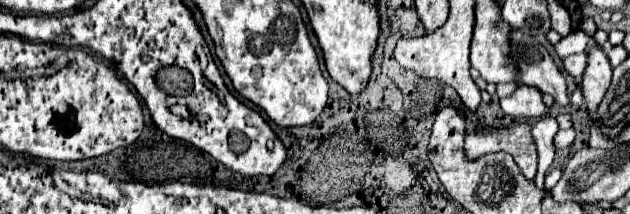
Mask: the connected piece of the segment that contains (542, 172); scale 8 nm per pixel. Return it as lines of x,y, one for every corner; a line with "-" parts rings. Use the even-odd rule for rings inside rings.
542,117
532,125
532,135
538,152
538,169
534,182
539,189
544,188
544,180
554,160
554,135
558,133
558,123
554,117

